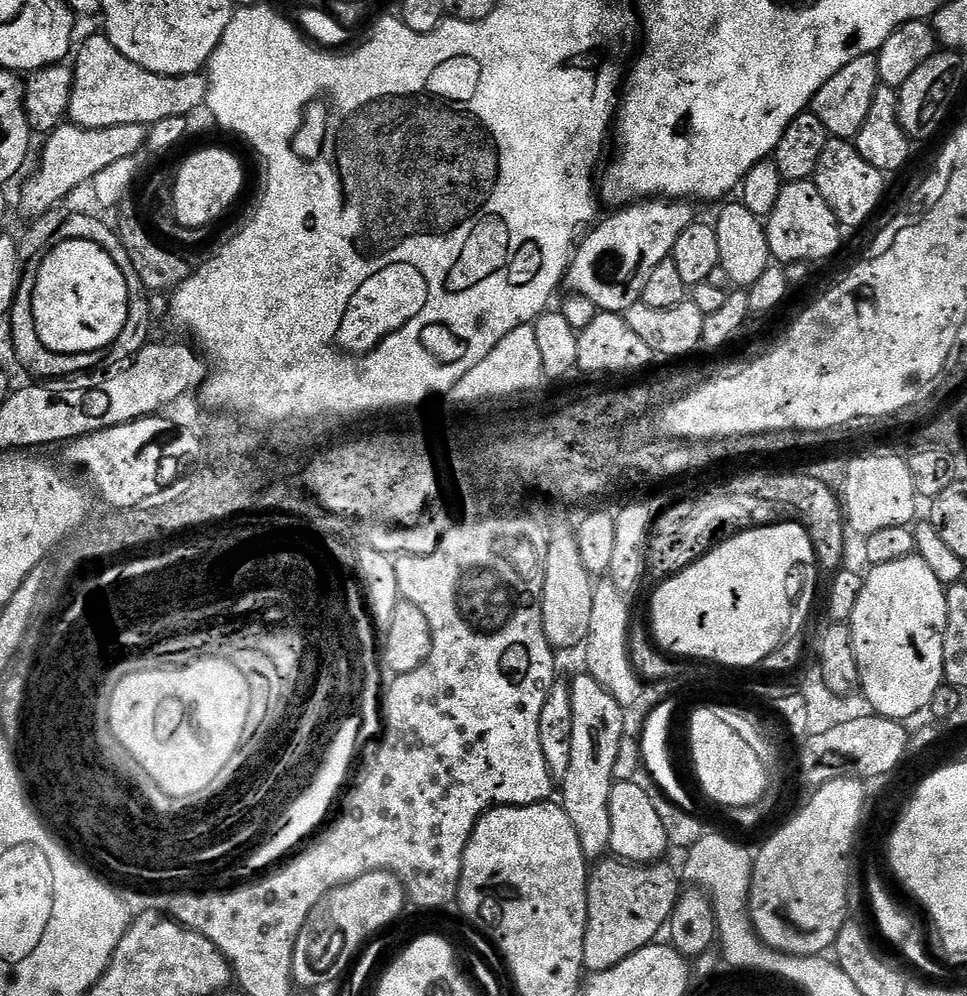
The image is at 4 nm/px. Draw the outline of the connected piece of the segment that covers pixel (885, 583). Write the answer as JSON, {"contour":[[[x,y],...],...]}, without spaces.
{"contour":[[[915,554],[898,562],[886,562],[869,567],[863,577],[864,585],[850,619],[854,658],[858,662],[860,688],[867,707],[886,719],[908,722],[911,716],[927,709],[934,690],[945,683],[942,646],[946,630],[946,588],[934,578],[930,566]]]}

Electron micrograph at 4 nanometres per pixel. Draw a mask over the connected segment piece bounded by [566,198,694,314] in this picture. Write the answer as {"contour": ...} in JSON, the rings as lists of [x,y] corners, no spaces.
{"contour":[[[649,198],[613,211],[616,213],[609,220],[601,219],[593,232],[579,241],[568,266],[566,284],[601,312],[622,314],[630,310],[630,306],[641,303],[650,270],[671,257],[678,234],[694,223],[692,208],[688,202]]]}

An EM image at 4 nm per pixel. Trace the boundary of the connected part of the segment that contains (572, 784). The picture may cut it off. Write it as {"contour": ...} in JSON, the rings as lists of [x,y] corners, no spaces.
{"contour":[[[589,674],[571,677],[572,693],[570,706],[574,706],[574,734],[570,734],[570,770],[566,770],[566,778],[559,781],[558,800],[570,814],[570,822],[574,822],[574,830],[578,830],[578,842],[582,842],[582,854],[589,862],[599,861],[609,855],[610,842],[610,790],[617,783],[614,778],[614,761],[618,759],[618,746],[622,746],[624,734],[625,708],[620,705],[614,695],[606,687]]]}

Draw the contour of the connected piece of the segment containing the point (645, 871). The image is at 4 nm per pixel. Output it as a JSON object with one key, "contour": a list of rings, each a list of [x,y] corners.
{"contour":[[[619,858],[601,859],[591,869],[584,939],[584,967],[589,973],[618,966],[618,962],[653,943],[659,937],[656,935],[665,931],[682,891],[681,877],[676,876],[664,862],[630,864]]]}

